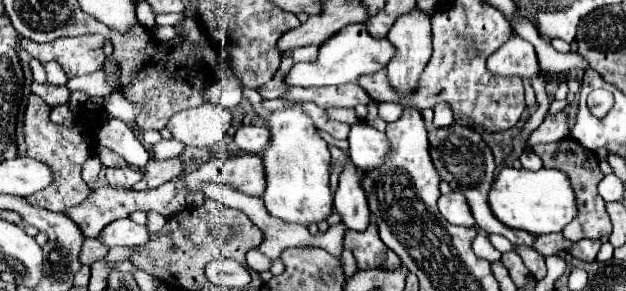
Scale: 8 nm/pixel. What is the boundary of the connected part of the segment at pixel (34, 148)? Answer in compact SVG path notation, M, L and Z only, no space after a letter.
M38 95L28 97L28 105L24 111L24 125L22 125L22 133L24 133L24 141L26 141L26 155L36 161L46 163L54 173L54 181L46 189L42 189L34 195L28 195L26 201L30 205L38 205L48 211L64 212L64 209L70 209L70 207L82 203L91 192L80 175L80 169L82 169L84 161L90 157L90 153L96 153L94 151L96 139L92 135L92 129L100 123L100 117L96 113L84 111L84 115L80 119L76 119L76 123L72 127L66 127L66 125L52 123L49 117L50 111L51 107Z

